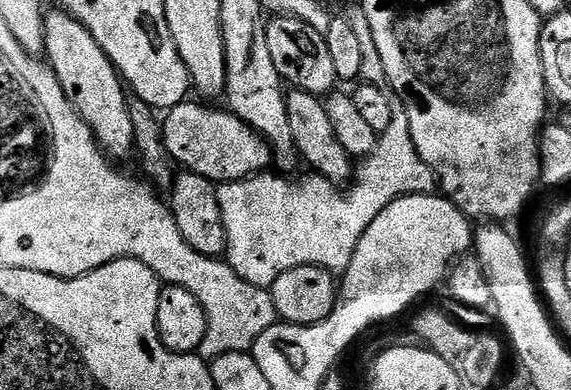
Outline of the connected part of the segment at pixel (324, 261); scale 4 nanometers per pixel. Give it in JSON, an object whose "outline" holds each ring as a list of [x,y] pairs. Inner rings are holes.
{"outline":[[[392,100],[392,123],[388,131],[378,138],[378,146],[373,153],[357,166],[347,193],[341,193],[339,186],[327,177],[309,175],[299,181],[289,181],[289,176],[267,171],[243,181],[223,181],[217,186],[220,199],[220,215],[224,215],[224,231],[226,232],[226,252],[224,260],[231,265],[244,279],[244,283],[252,283],[261,289],[269,289],[284,275],[284,271],[292,271],[296,267],[315,265],[321,269],[329,269],[335,275],[346,272],[352,263],[352,255],[372,219],[384,211],[396,199],[407,197],[413,193],[434,193],[436,178],[428,163],[420,159],[416,151],[416,143],[412,143],[412,131],[408,123],[408,111],[400,100]]]}

